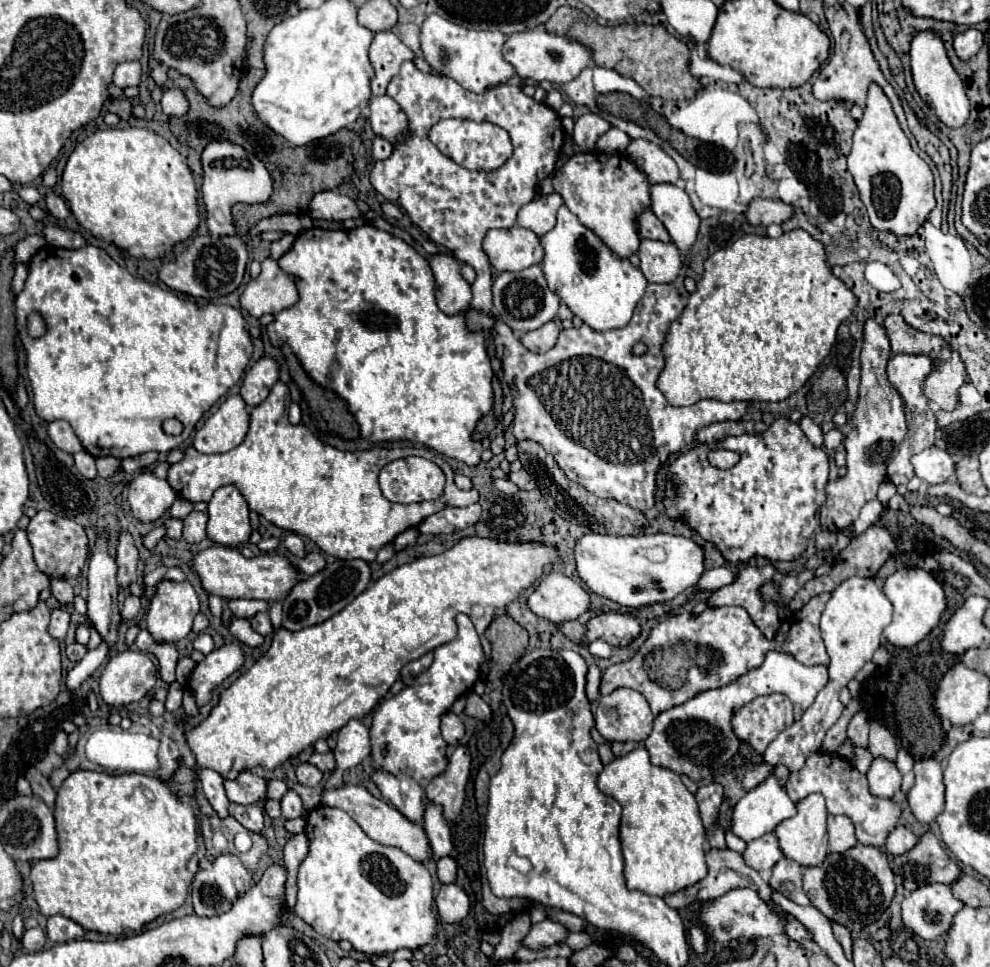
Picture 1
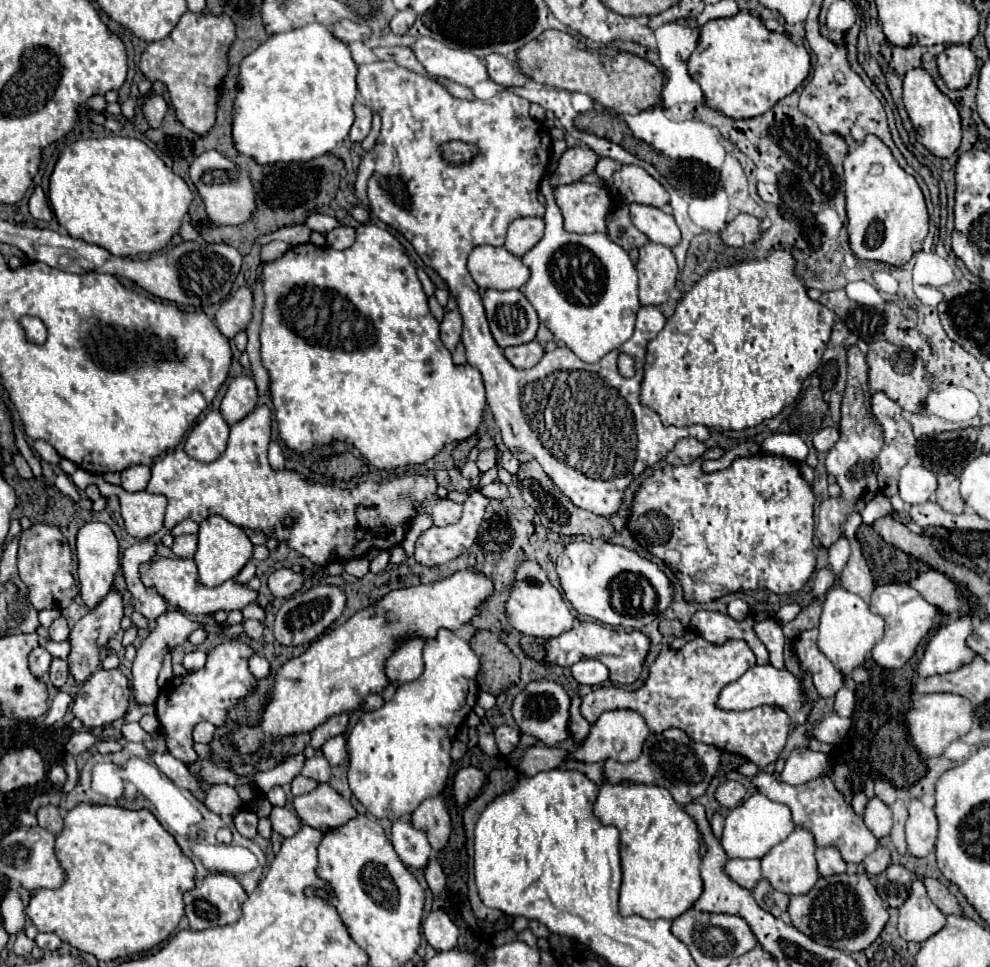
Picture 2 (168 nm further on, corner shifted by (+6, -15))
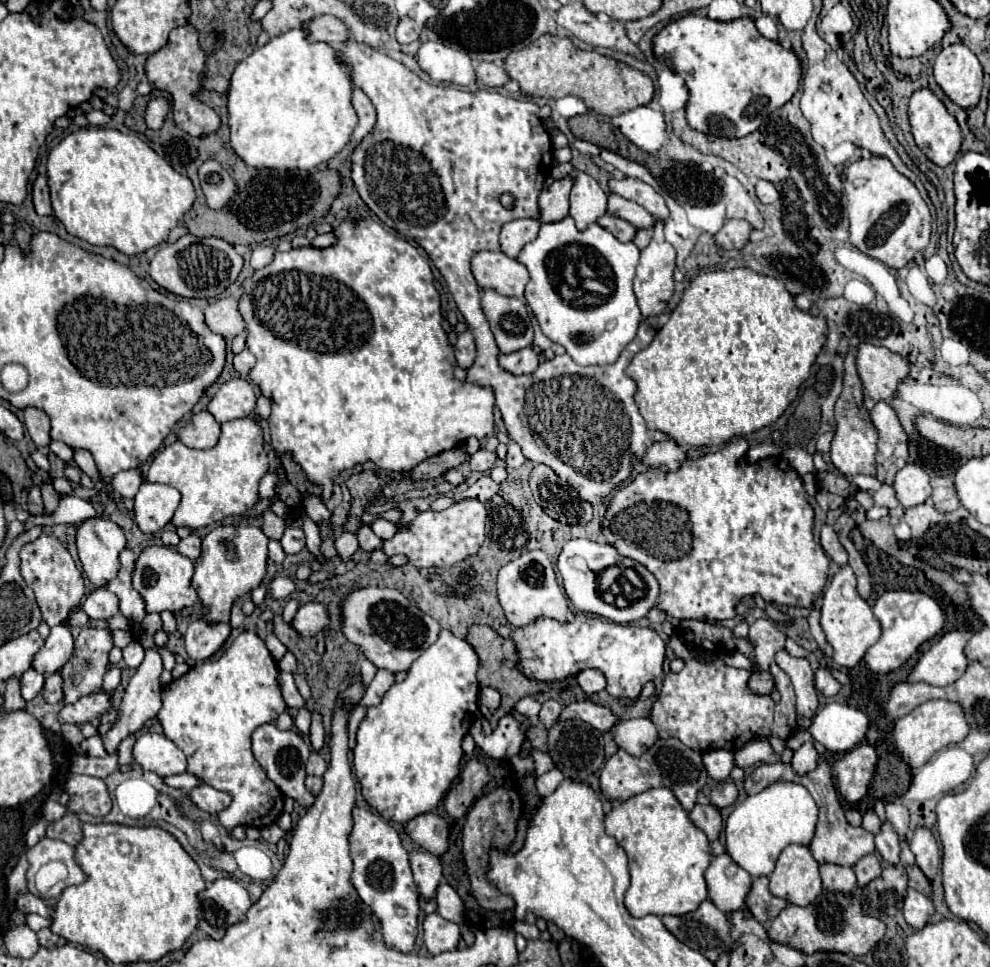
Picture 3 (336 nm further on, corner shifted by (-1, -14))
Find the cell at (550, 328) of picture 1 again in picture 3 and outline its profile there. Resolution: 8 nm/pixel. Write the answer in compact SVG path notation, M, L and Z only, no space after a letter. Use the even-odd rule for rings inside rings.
M525 347L507 355L499 355L499 365L505 371L511 371L513 375L523 375L523 373L533 373L539 365L539 355L535 353L533 347Z

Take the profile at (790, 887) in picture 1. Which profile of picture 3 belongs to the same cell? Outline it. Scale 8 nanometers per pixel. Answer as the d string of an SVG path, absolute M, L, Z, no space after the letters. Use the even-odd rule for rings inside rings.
M757 877L753 881L753 887L749 891L749 897L747 897L745 905L755 915L755 919L765 929L769 929L771 923L775 921L775 917L787 907L787 901L781 899L781 897L775 897L769 891L769 879L767 877Z

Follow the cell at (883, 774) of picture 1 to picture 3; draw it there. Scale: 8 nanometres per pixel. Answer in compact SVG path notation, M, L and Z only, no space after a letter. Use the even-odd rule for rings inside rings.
M889 821L881 823L881 831L875 835L875 847L887 863L891 863L891 865L899 863L899 851L901 851L899 849L899 835Z

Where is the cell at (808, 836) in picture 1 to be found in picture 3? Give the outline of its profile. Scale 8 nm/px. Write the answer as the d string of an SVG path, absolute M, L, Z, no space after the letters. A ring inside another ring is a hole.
M787 845L769 875L769 889L773 895L795 905L807 905L821 893L819 863L807 845Z

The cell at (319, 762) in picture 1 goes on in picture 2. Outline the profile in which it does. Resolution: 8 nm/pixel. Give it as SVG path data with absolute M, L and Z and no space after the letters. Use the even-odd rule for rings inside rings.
M312 756L304 762L300 774L306 778L312 778L316 782L328 782L330 780L330 764L322 756Z

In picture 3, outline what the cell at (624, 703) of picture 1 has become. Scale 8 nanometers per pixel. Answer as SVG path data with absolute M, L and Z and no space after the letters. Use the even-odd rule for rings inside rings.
M647 717L627 719L615 725L613 741L633 757L641 757L657 739L657 727Z

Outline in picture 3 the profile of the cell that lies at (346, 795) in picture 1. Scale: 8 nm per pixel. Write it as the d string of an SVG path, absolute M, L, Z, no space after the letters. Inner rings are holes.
M265 723L255 729L251 751L255 755L255 761L265 769L267 777L291 799L295 799L303 807L311 807L315 803L315 795L309 793L303 785L305 781L305 763L309 759L311 747L305 743L305 739L295 731L279 731L273 723Z

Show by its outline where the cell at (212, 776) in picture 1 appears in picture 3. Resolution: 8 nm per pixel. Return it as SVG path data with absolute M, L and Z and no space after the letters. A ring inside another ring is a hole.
M151 731L139 733L133 745L133 759L145 769L153 771L161 777L179 775L187 771L187 759L173 741L165 735L157 735Z

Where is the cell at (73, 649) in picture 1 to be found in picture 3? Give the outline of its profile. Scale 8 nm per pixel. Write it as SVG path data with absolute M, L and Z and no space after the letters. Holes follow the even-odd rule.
M59 671L45 677L43 697L47 703L59 703L63 699L63 677Z

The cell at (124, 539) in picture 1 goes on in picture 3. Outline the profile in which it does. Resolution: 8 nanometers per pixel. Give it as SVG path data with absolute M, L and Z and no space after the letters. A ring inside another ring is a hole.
M83 627L79 637L75 639L73 657L63 665L63 691L65 703L75 703L79 697L89 695L91 691L99 691L103 685L103 673L109 665L109 651L113 649L113 631L109 627Z

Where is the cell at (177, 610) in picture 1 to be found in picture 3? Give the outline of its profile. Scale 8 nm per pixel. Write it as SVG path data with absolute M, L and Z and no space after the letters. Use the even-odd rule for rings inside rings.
M147 649L143 663L137 667L135 675L131 677L131 681L129 681L129 685L127 685L127 689L125 689L123 701L121 701L121 705L119 705L119 709L117 709L117 711L119 711L119 717L117 717L113 729L107 731L105 737L103 737L105 749L107 749L109 753L115 753L115 751L117 751L117 745L119 745L119 741L121 741L123 737L127 737L127 735L133 733L133 731L139 731L147 719L151 719L151 717L155 717L155 715L159 713L159 709L161 709L161 683L159 683L161 673L163 673L161 655L153 649Z

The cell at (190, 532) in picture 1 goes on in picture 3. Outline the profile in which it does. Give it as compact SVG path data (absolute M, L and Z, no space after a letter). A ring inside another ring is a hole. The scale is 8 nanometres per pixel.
M191 533L189 537L181 539L181 543L177 545L177 549L179 549L181 555L185 555L185 557L189 557L189 559L195 561L201 555L201 537L195 535L195 533Z

